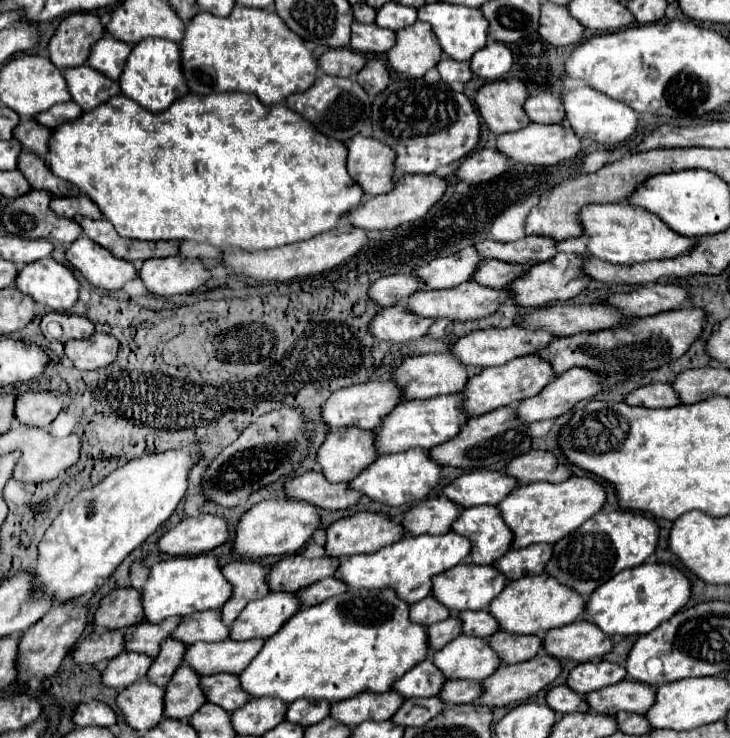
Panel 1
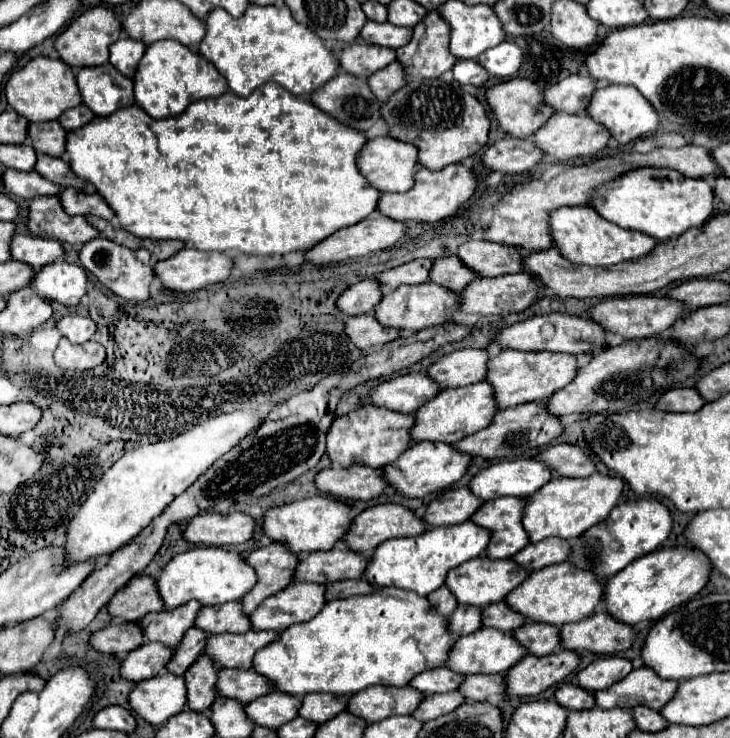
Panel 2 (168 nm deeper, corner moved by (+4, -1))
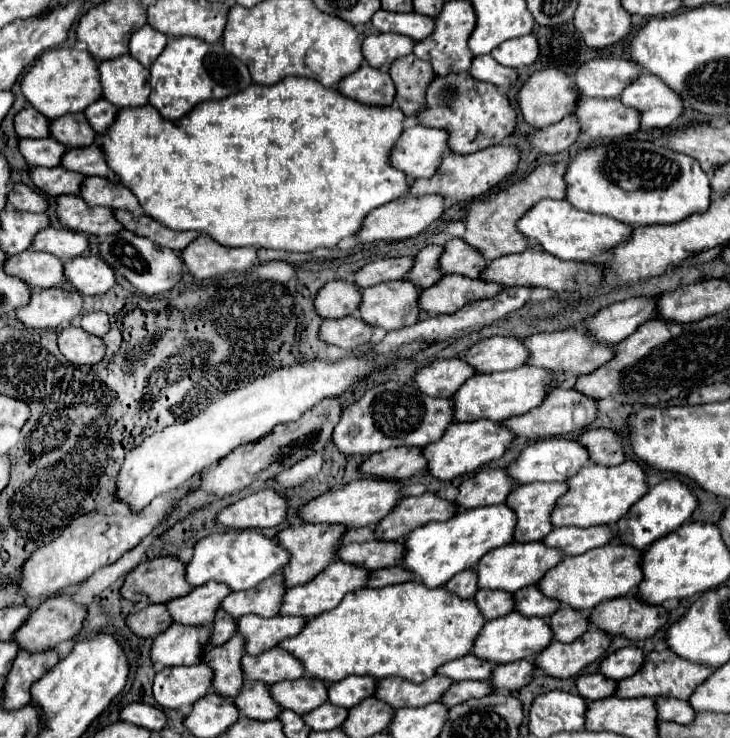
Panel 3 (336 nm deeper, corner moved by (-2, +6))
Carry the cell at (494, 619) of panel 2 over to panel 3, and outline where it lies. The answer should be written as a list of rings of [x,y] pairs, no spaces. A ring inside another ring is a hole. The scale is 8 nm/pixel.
[[[537,585],[523,587],[523,591],[515,593],[515,611],[519,611],[521,615],[527,615],[527,617],[533,617],[533,615],[549,617],[557,611],[559,605],[561,605],[559,601],[543,595]]]

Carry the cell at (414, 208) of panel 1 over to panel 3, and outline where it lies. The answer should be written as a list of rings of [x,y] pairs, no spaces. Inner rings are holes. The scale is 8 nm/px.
[[[493,145],[493,147],[481,149],[481,151],[469,153],[469,155],[449,153],[447,157],[443,157],[443,163],[441,163],[439,171],[429,179],[413,181],[411,187],[409,187],[409,193],[413,193],[413,195],[439,193],[439,195],[443,195],[447,199],[451,197],[451,199],[455,199],[459,203],[469,203],[471,199],[477,199],[479,195],[493,189],[507,175],[515,173],[519,161],[521,161],[521,151],[517,147],[507,147],[507,145]]]

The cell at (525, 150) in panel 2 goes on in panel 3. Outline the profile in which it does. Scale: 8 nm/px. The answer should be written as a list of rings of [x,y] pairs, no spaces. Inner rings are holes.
[[[567,115],[555,125],[549,125],[547,129],[539,129],[537,133],[529,133],[529,141],[535,149],[543,153],[559,153],[569,149],[577,137],[579,137],[579,123],[575,115]]]

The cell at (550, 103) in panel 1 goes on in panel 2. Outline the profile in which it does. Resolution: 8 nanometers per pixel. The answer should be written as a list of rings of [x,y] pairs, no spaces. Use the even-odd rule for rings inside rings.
[[[573,74],[543,92],[543,106],[551,106],[555,112],[583,114],[585,102],[589,102],[593,90],[595,82],[589,76]]]

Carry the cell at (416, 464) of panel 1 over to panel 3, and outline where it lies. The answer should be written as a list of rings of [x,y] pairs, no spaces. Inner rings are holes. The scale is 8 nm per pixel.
[[[477,419],[471,423],[453,423],[443,439],[431,443],[425,447],[425,457],[429,461],[429,473],[441,481],[451,481],[455,477],[471,475],[479,467],[499,459],[507,447],[513,443],[515,435],[501,423],[491,419]]]

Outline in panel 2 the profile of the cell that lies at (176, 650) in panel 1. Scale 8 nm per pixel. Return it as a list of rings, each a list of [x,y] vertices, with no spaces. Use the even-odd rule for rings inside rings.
[[[189,628],[181,640],[181,644],[173,650],[171,660],[167,662],[167,672],[183,676],[183,672],[187,670],[189,664],[195,662],[195,658],[201,654],[203,646],[205,646],[205,638],[207,634],[203,630],[197,628]]]

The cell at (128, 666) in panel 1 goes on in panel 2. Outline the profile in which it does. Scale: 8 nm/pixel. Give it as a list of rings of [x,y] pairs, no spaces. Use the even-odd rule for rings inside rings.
[[[143,644],[137,650],[129,652],[129,656],[121,662],[121,678],[137,684],[141,680],[165,674],[165,662],[173,650],[161,644]]]

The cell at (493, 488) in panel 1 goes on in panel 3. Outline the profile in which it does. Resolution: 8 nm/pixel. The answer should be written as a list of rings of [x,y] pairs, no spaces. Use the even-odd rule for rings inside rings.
[[[551,437],[551,439],[531,443],[527,449],[523,449],[523,453],[517,459],[517,465],[509,465],[507,471],[513,479],[517,479],[517,483],[567,481],[589,461],[591,461],[589,451],[581,443],[577,443],[575,439],[555,439],[555,437]]]

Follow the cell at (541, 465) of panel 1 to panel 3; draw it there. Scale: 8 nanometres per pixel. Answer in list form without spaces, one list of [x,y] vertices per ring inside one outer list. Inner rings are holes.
[[[611,429],[585,431],[579,439],[589,449],[593,463],[597,465],[621,465],[625,461],[625,447],[621,433]]]

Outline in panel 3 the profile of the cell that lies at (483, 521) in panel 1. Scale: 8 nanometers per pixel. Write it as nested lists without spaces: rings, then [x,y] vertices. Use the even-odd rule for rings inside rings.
[[[527,483],[519,485],[507,497],[507,505],[517,515],[515,541],[541,541],[553,531],[551,511],[561,495],[567,493],[567,483]]]

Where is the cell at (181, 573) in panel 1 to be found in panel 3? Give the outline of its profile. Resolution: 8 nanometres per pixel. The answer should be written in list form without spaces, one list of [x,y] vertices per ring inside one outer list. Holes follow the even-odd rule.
[[[259,529],[245,531],[227,531],[227,533],[211,533],[195,545],[193,559],[187,565],[187,583],[193,587],[203,585],[207,581],[227,583],[233,591],[251,589],[269,575],[281,571],[289,563],[289,551],[283,549],[277,539],[263,535]]]

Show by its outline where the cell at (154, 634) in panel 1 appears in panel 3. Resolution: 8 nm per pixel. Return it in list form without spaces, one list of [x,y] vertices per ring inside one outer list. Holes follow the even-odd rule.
[[[205,583],[195,587],[189,595],[167,603],[173,621],[181,625],[211,625],[221,601],[231,593],[225,583]]]

